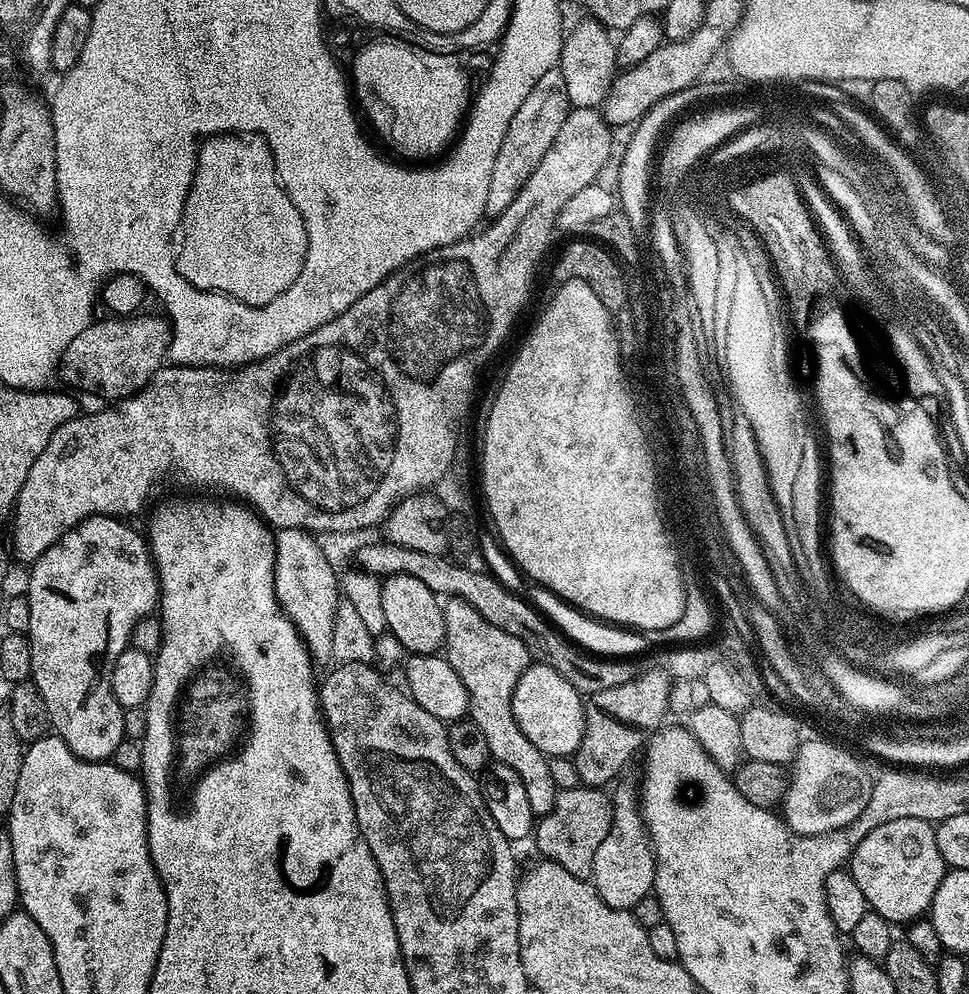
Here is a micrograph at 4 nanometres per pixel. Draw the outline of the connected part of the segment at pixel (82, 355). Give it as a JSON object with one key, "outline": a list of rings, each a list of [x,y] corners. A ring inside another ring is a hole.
{"outline":[[[138,314],[131,317],[108,316],[106,320],[94,320],[82,330],[63,352],[58,369],[59,376],[69,389],[83,395],[101,396],[105,400],[121,400],[145,387],[154,373],[165,363],[171,349],[171,325],[156,316]]]}

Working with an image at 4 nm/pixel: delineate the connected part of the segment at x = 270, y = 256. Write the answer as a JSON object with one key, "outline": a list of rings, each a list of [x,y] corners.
{"outline":[[[216,128],[216,132],[200,132],[196,136],[196,148],[192,148],[192,176],[188,176],[188,188],[184,188],[184,200],[180,200],[180,216],[176,216],[172,232],[168,232],[172,272],[192,292],[220,296],[228,304],[240,304],[248,312],[260,312],[260,308],[276,304],[284,292],[296,288],[296,280],[304,276],[304,264],[308,264],[308,248],[312,248],[308,216],[300,212],[296,196],[284,184],[284,172],[280,172],[272,136],[260,132],[260,128]]]}

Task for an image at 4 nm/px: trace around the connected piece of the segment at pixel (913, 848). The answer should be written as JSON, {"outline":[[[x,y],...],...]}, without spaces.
{"outline":[[[898,818],[895,822],[874,826],[874,830],[870,830],[870,834],[866,834],[862,842],[858,842],[858,846],[852,851],[850,871],[854,882],[858,882],[862,894],[866,894],[869,909],[886,918],[893,926],[899,924],[904,926],[921,919],[931,909],[932,899],[942,882],[946,865],[938,850],[935,827],[929,821],[918,818]]]}

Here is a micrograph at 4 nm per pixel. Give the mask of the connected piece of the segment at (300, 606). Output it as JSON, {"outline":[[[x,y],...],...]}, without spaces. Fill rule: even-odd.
{"outline":[[[281,528],[275,533],[276,569],[273,572],[276,601],[300,633],[309,656],[317,665],[333,659],[333,629],[336,608],[342,599],[338,572],[332,569],[315,535],[301,528]]]}

